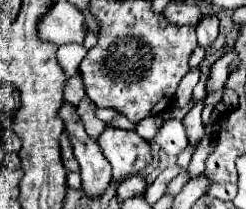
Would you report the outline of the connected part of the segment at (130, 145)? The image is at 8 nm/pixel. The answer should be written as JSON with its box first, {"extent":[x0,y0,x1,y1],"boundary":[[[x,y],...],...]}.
{"extent":[99,125,151,181],"boundary":[[[107,125],[99,135],[99,147],[113,167],[113,181],[125,179],[131,173],[145,169],[151,161],[151,149],[135,131]]]}

